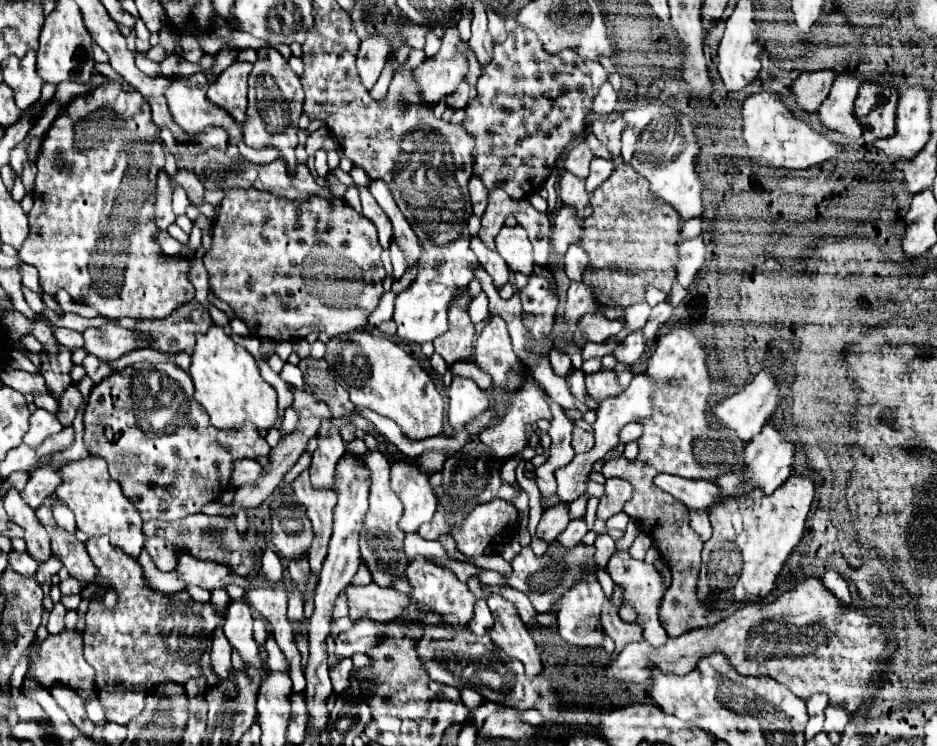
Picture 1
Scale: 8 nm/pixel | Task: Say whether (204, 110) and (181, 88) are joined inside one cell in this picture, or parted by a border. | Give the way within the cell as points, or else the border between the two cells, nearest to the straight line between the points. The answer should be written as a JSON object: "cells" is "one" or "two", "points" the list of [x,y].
{"cells":"one","points":[[192,103]]}

